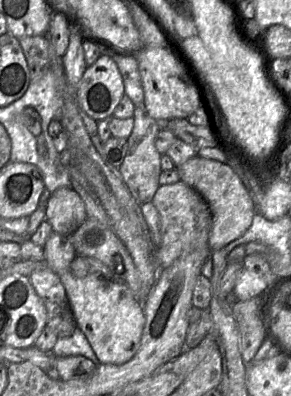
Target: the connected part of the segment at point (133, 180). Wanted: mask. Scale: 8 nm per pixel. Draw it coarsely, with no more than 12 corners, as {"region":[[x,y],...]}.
{"region":[[144,103],[135,106],[133,131],[118,169],[138,204],[160,186],[161,123]]}

